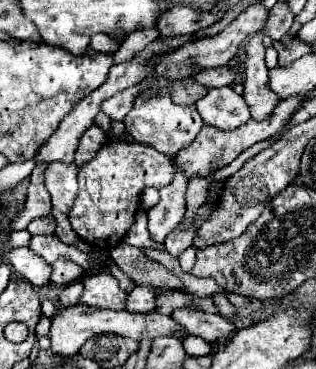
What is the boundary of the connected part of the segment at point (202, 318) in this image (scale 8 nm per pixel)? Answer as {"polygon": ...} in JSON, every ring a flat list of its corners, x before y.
{"polygon":[[193,306,177,308,171,314,171,318,177,320,177,324,181,324,189,334,201,336,207,342,223,342,235,330,235,326,229,320,225,320,223,316,207,314,207,312,193,308]]}

